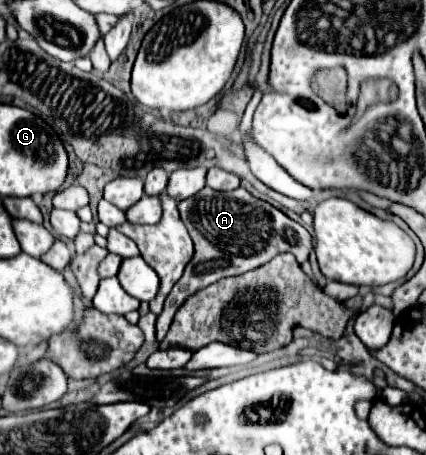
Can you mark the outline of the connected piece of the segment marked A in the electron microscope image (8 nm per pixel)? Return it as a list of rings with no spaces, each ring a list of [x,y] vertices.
[[[206,186],[196,196],[182,200],[178,204],[178,210],[194,242],[194,256],[188,262],[182,278],[174,284],[172,292],[166,298],[164,310],[158,316],[156,336],[160,342],[164,340],[176,310],[198,290],[214,284],[220,278],[238,276],[260,268],[282,252],[294,254],[296,260],[302,264],[304,260],[308,260],[308,254],[312,250],[312,236],[302,224],[294,222],[272,204],[254,198],[246,188],[236,188],[232,192],[216,192]]]

